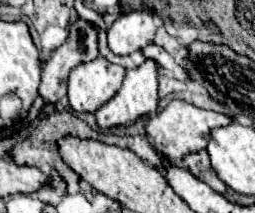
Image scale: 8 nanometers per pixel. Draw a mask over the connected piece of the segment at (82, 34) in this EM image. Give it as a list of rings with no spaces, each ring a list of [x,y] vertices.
[[[78,18],[70,24],[66,42],[56,48],[50,60],[42,62],[40,96],[44,102],[58,102],[66,94],[68,74],[74,66],[98,56],[98,26]]]

